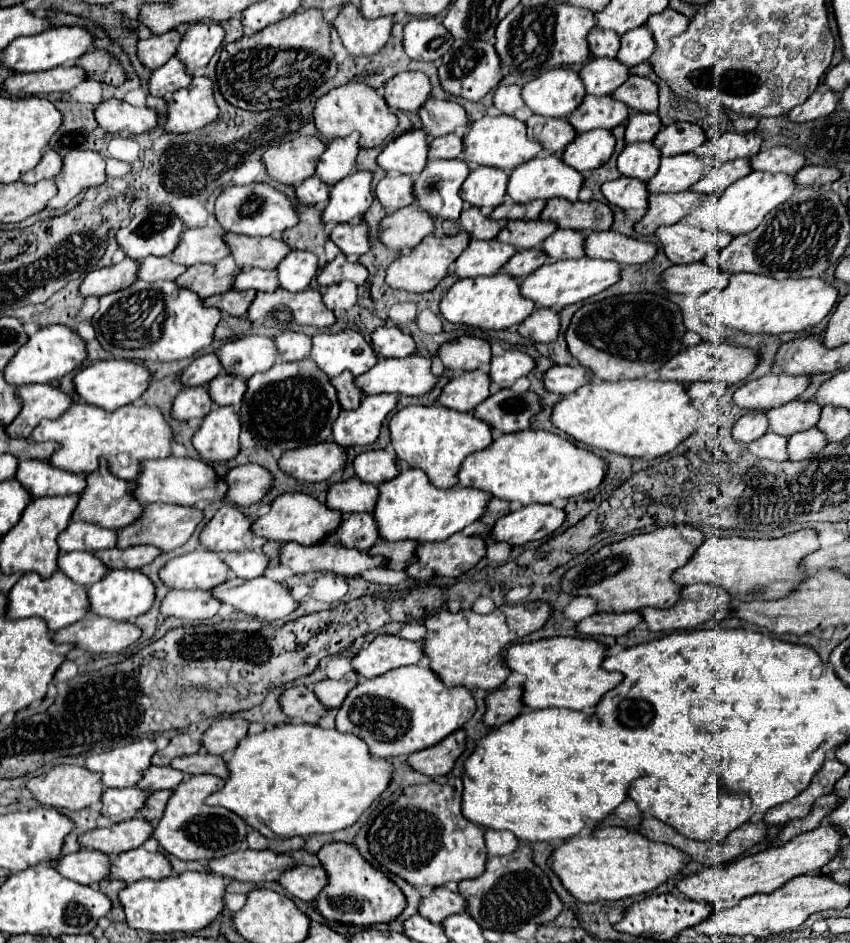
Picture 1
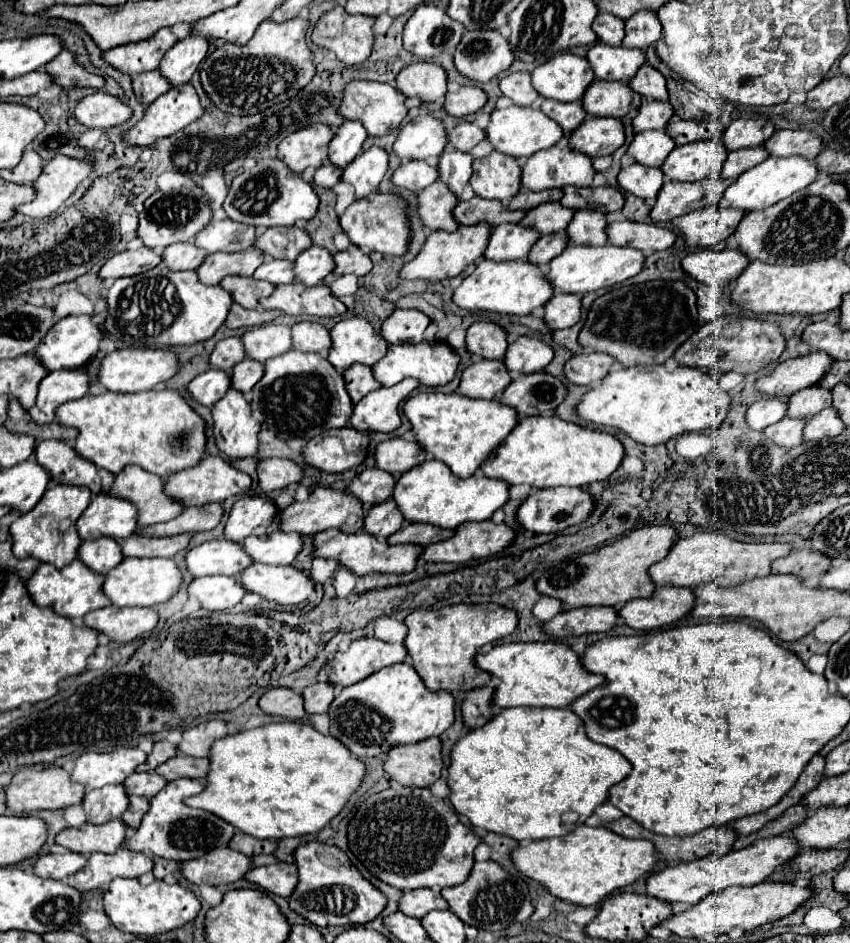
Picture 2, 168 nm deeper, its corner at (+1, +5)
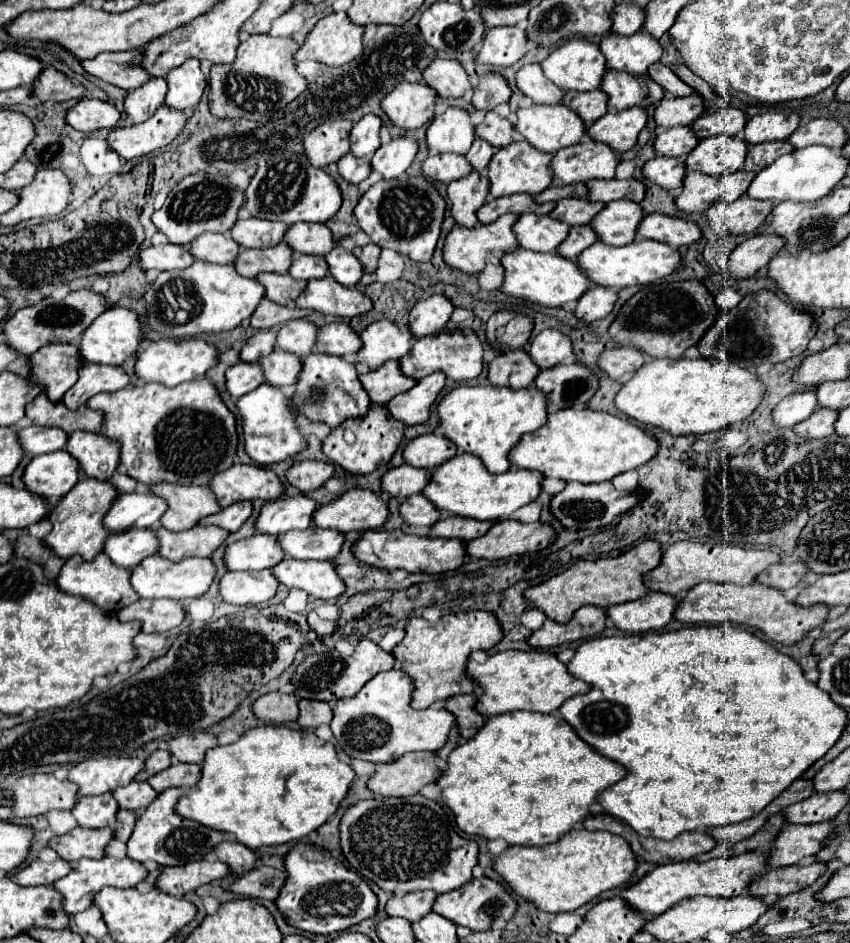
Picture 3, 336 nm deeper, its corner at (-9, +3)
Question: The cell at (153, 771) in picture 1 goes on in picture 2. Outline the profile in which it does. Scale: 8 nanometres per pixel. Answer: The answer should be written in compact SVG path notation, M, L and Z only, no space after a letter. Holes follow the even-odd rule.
M155 771L151 773L133 773L123 781L123 787L127 791L127 795L139 795L139 797L147 797L151 799L153 795L157 795L157 791L161 791L161 787L165 787L167 781L163 781Z

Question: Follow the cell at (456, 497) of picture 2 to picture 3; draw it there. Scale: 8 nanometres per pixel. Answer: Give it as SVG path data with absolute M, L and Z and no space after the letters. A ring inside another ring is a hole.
M457 453L453 459L439 465L427 487L421 491L439 511L453 513L455 517L463 519L477 519L477 521L499 521L507 519L519 507L535 501L541 493L541 475L525 469L509 469L501 475L491 475L483 467L477 457L469 453Z

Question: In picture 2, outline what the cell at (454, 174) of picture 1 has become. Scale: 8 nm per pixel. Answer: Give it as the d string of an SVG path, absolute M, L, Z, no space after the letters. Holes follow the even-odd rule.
M445 149L439 157L439 181L447 183L457 197L471 179L471 163L473 157L459 149Z

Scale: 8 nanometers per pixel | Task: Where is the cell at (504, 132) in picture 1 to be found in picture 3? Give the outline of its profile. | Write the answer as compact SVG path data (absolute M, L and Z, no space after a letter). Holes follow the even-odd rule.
M531 105L517 109L515 131L539 151L557 153L581 141L583 121L565 105Z

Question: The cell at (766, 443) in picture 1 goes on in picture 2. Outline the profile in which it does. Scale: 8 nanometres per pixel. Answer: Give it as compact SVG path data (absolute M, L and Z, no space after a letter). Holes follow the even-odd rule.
M785 417L779 423L769 425L763 433L769 435L769 439L777 441L781 447L797 447L799 443L803 443L803 427L805 427L805 419L791 419Z

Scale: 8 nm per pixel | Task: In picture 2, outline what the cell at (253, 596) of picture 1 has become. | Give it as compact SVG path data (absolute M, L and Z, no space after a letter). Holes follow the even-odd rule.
M253 563L241 573L241 585L279 605L299 605L315 593L315 583L309 575L293 565L273 567Z

